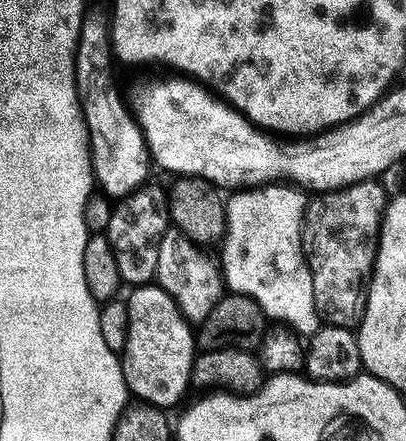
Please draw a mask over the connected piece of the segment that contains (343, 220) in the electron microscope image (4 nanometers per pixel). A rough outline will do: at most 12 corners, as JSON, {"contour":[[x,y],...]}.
{"contour":[[314,194],[301,252],[330,327],[365,312],[387,194]]}

